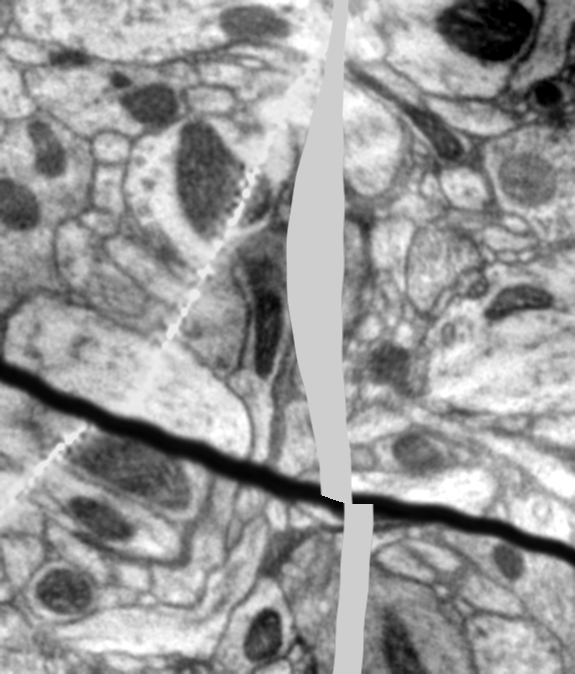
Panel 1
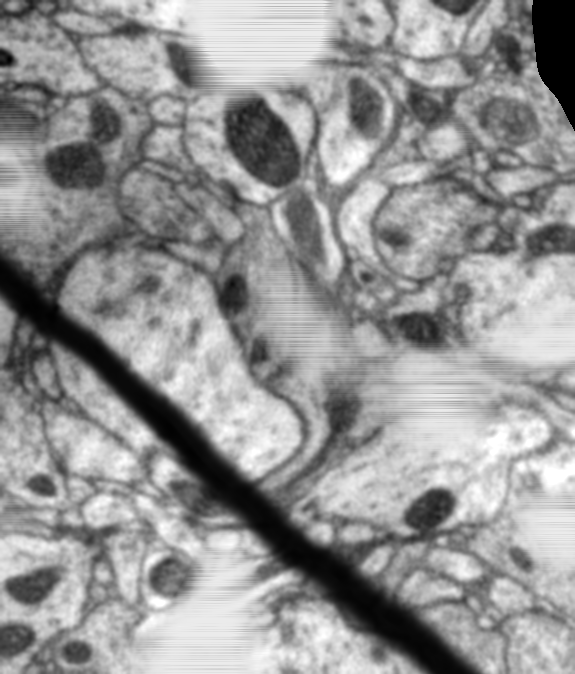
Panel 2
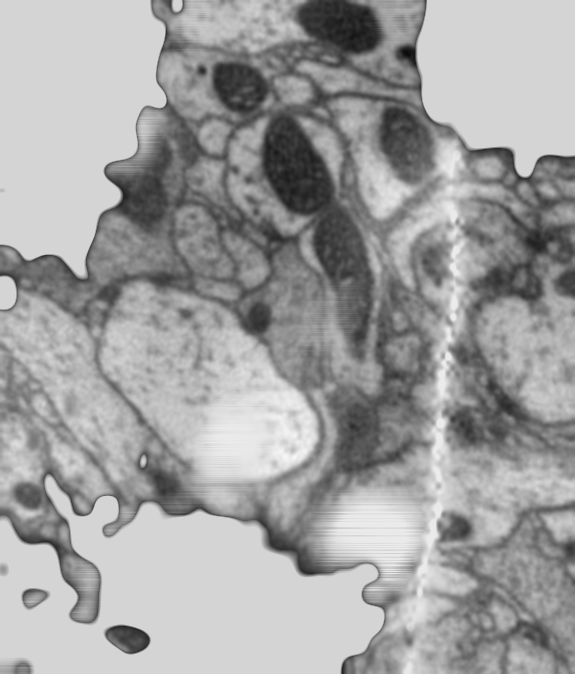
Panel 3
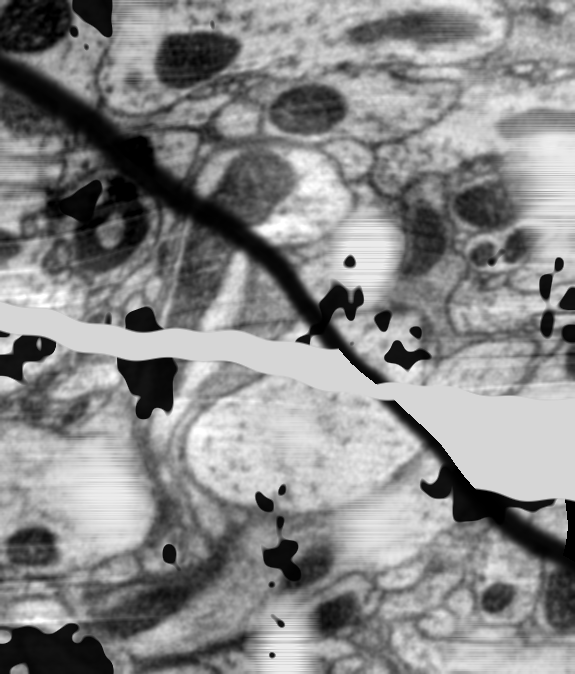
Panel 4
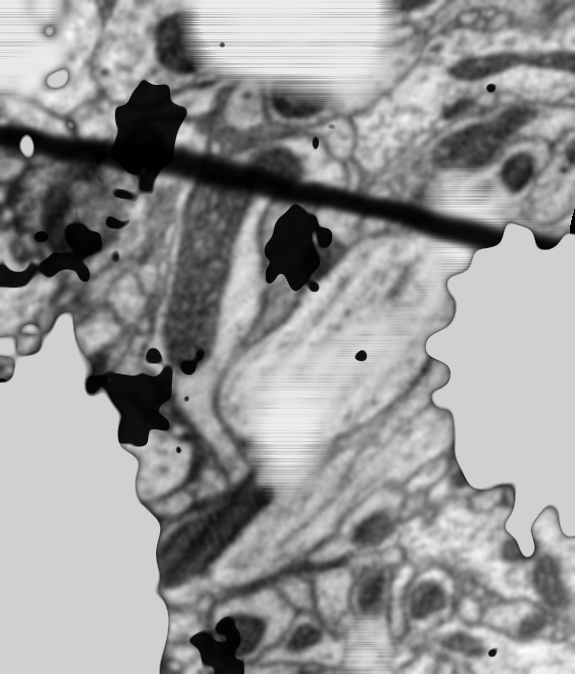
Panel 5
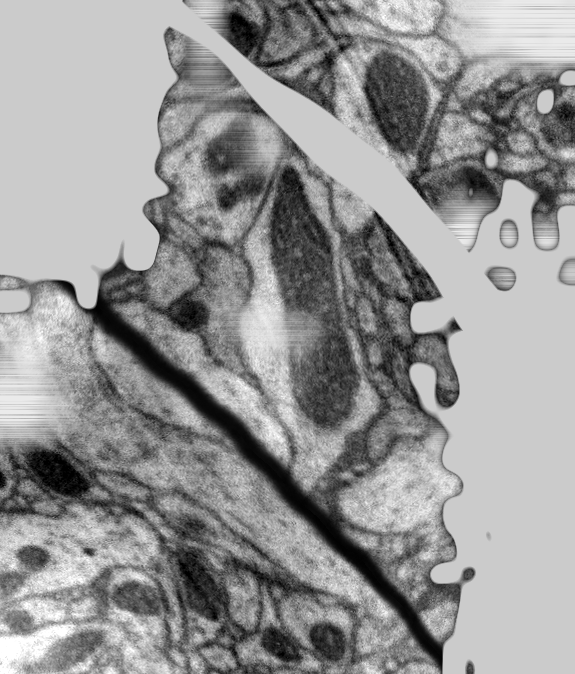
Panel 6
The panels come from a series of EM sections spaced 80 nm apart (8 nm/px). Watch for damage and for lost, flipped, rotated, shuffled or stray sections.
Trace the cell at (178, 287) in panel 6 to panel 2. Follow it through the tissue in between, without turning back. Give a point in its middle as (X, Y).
(228, 226)

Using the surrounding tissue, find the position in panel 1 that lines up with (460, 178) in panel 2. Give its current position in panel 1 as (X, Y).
(470, 227)

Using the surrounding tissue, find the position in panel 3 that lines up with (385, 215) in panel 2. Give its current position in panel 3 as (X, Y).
(429, 246)

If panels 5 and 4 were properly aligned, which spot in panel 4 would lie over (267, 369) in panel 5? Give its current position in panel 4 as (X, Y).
(234, 426)

